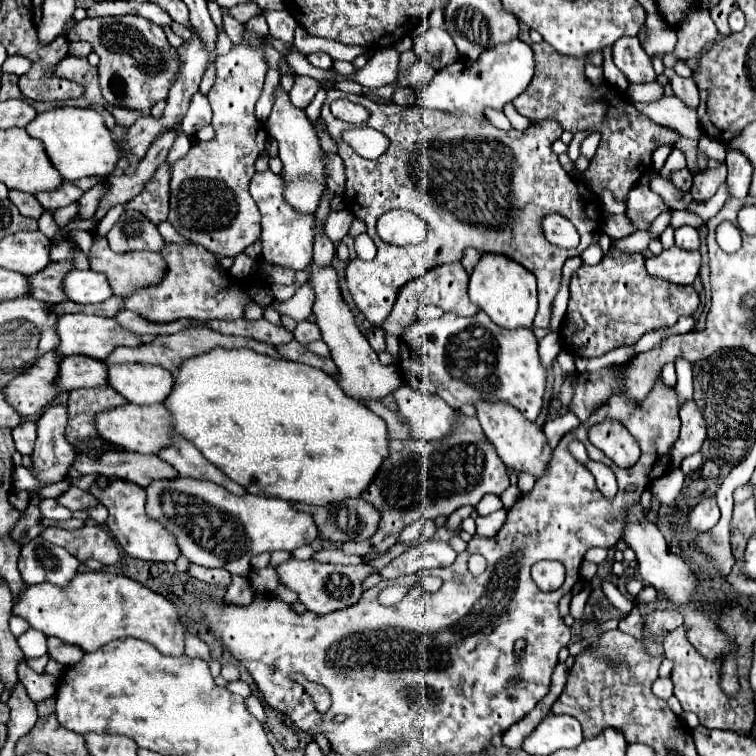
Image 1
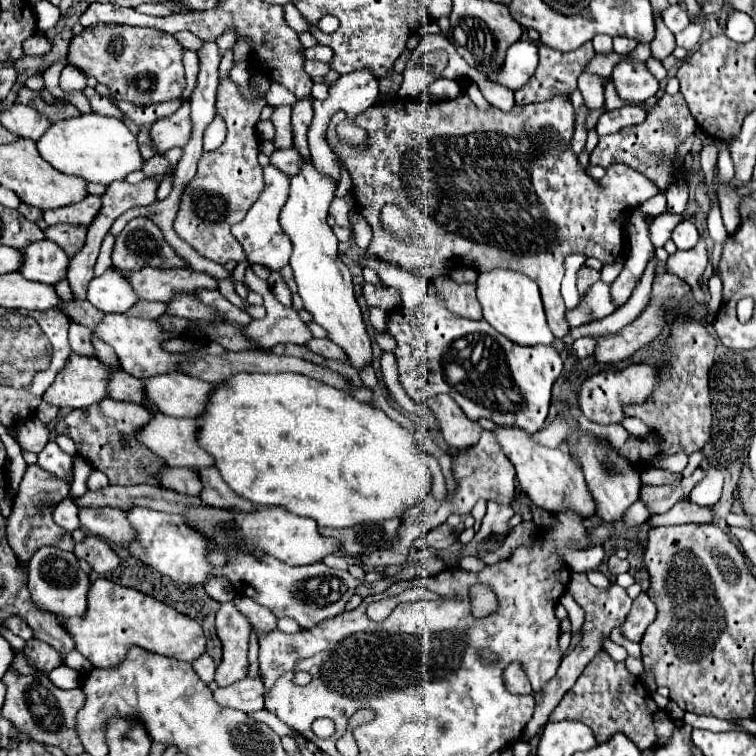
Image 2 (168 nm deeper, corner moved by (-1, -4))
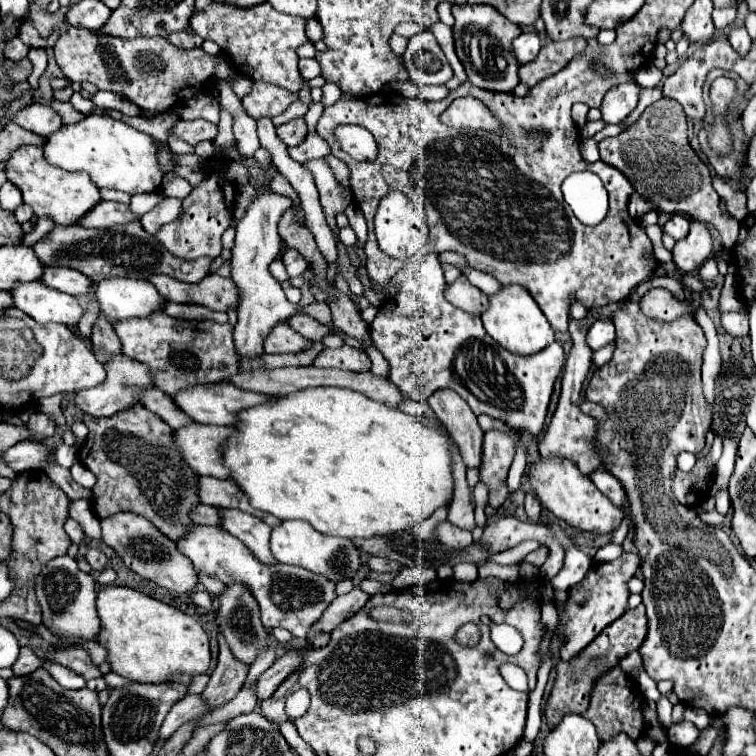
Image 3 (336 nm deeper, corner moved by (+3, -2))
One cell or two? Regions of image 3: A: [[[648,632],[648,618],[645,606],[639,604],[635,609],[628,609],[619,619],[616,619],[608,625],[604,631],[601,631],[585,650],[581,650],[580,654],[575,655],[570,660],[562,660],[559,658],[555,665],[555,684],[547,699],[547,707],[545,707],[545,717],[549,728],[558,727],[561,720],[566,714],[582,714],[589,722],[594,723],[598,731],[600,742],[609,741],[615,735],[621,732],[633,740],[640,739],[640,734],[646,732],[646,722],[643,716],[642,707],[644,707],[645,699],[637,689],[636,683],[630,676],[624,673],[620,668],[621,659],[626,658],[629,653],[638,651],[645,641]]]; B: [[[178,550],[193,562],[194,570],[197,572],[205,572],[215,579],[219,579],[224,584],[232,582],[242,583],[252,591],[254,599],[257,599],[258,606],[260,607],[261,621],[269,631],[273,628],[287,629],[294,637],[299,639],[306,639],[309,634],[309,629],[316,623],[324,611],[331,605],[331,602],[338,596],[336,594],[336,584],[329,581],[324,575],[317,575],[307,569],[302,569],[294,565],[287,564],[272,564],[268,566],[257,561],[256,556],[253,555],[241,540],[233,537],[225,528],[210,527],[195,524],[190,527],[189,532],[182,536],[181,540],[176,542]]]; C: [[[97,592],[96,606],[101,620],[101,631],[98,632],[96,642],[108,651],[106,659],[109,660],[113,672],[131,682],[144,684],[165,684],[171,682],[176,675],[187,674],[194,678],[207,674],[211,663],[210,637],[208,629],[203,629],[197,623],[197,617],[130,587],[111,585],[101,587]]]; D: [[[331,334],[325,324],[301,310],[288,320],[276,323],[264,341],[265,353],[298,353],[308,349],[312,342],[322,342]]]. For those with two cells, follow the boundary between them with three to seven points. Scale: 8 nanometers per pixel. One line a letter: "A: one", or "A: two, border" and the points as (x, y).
A: two, border (619, 666), (606, 671), (593, 684), (589, 696), (589, 704), (583, 713)
B: one
C: one
D: two, border (287, 320), (299, 334), (311, 342)

